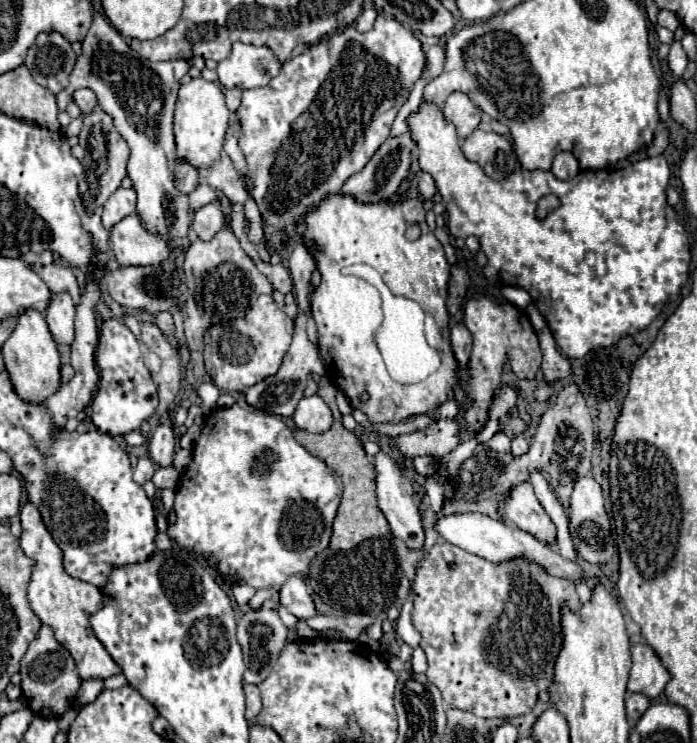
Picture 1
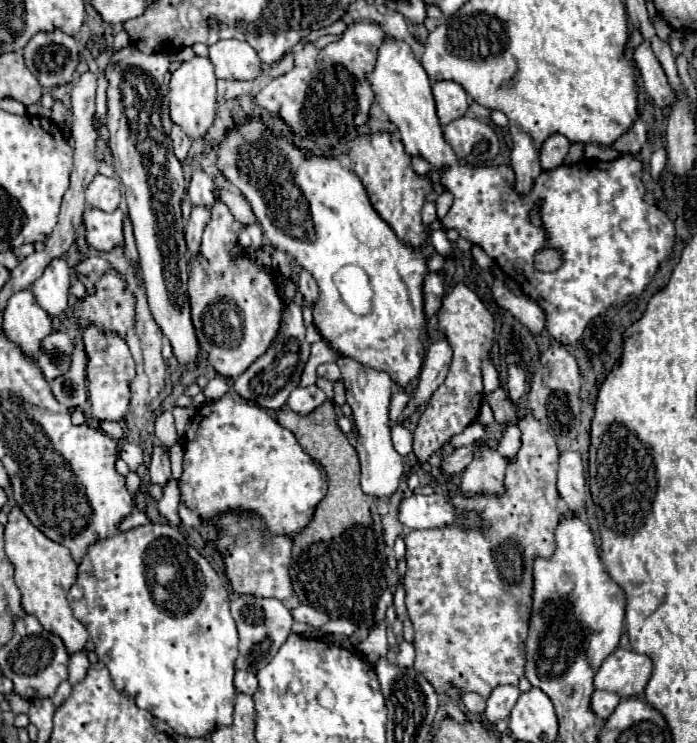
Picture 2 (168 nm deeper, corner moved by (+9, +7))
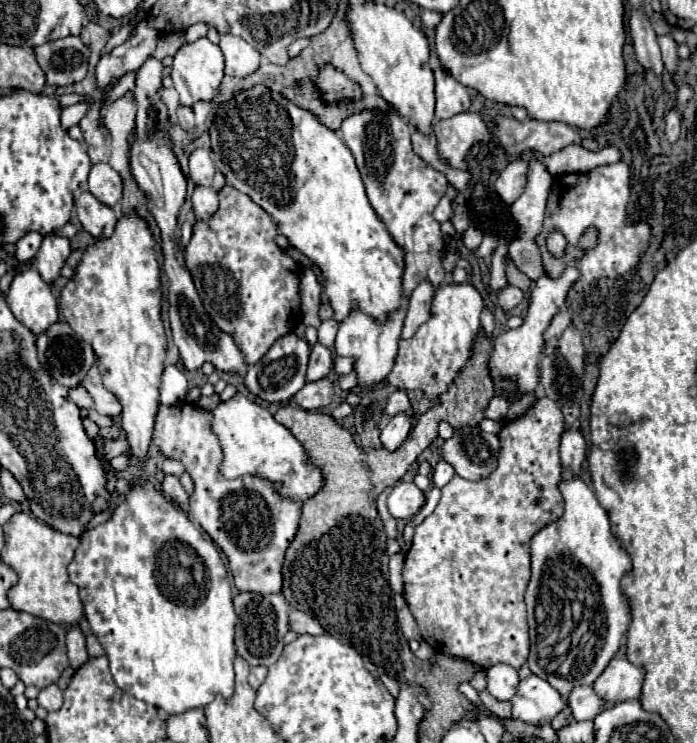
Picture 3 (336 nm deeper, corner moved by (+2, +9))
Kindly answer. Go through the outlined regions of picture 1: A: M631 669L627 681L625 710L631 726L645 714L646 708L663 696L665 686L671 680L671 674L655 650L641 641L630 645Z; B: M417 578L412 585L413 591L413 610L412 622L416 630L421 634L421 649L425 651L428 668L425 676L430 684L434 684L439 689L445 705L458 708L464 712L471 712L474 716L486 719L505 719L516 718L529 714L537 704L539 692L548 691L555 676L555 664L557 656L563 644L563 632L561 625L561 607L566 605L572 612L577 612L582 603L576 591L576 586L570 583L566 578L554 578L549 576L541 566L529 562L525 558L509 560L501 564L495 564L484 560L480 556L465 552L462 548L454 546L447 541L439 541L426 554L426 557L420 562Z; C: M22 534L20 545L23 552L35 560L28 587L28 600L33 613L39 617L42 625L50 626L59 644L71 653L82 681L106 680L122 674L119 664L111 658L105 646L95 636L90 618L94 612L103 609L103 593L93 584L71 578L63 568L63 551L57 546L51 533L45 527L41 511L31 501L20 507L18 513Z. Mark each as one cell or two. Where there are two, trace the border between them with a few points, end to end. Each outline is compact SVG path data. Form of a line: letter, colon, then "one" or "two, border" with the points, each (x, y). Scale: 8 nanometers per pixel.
A: two, border (627, 693), (644, 693), (652, 702)
B: one
C: one

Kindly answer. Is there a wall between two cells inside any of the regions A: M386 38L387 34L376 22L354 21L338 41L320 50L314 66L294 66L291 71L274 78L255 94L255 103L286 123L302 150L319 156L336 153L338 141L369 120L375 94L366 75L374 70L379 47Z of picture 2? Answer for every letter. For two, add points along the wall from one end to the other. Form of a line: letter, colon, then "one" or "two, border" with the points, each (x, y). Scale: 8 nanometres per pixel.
A: one

